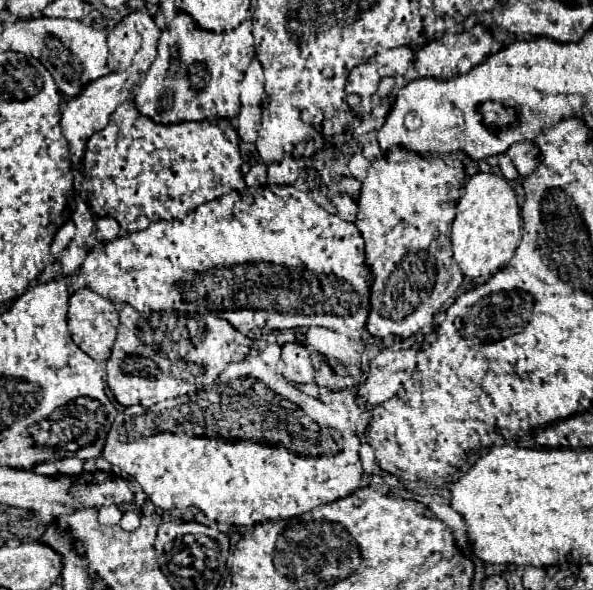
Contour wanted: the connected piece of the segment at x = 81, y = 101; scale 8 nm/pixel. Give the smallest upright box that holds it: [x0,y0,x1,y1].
[61,72,135,166]

